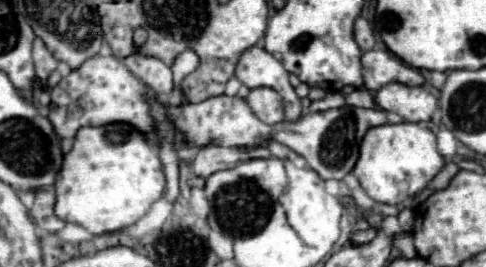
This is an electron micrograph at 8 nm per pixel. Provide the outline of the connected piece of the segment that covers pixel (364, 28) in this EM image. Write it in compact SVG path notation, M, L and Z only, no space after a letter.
M356 18L356 22L354 22L354 40L358 42L362 52L374 48L374 32L372 32L368 20Z

